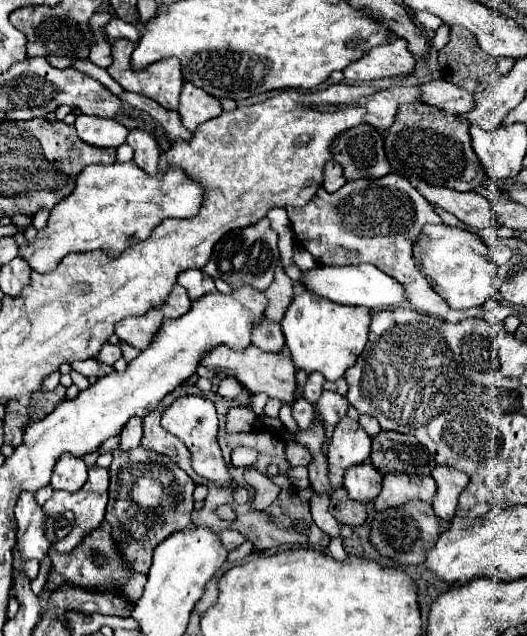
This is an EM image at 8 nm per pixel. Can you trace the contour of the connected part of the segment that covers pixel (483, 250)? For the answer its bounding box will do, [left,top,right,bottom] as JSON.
[413,225,497,307]

